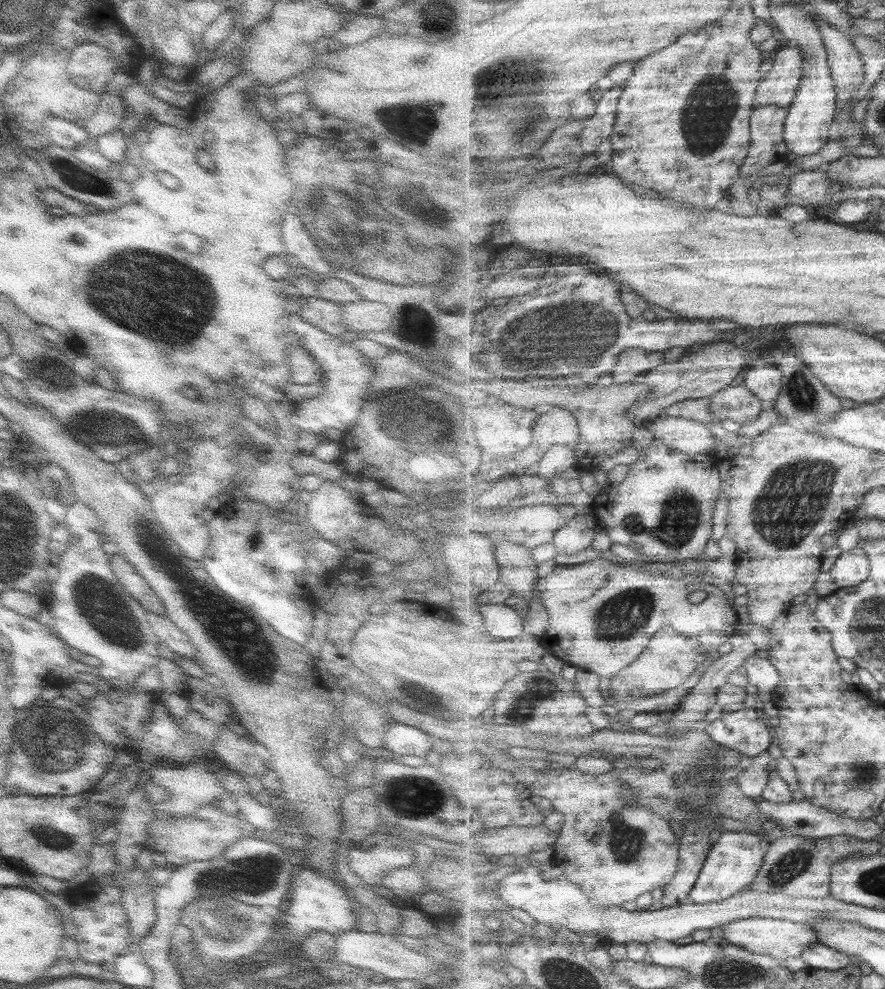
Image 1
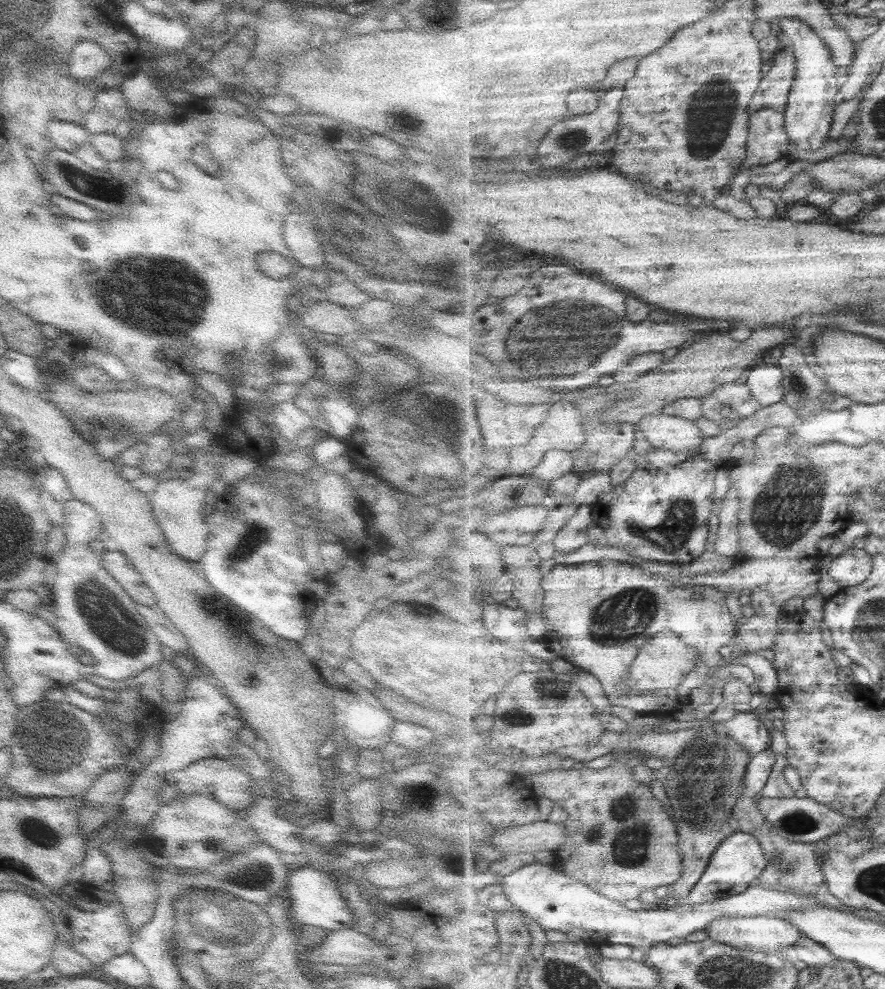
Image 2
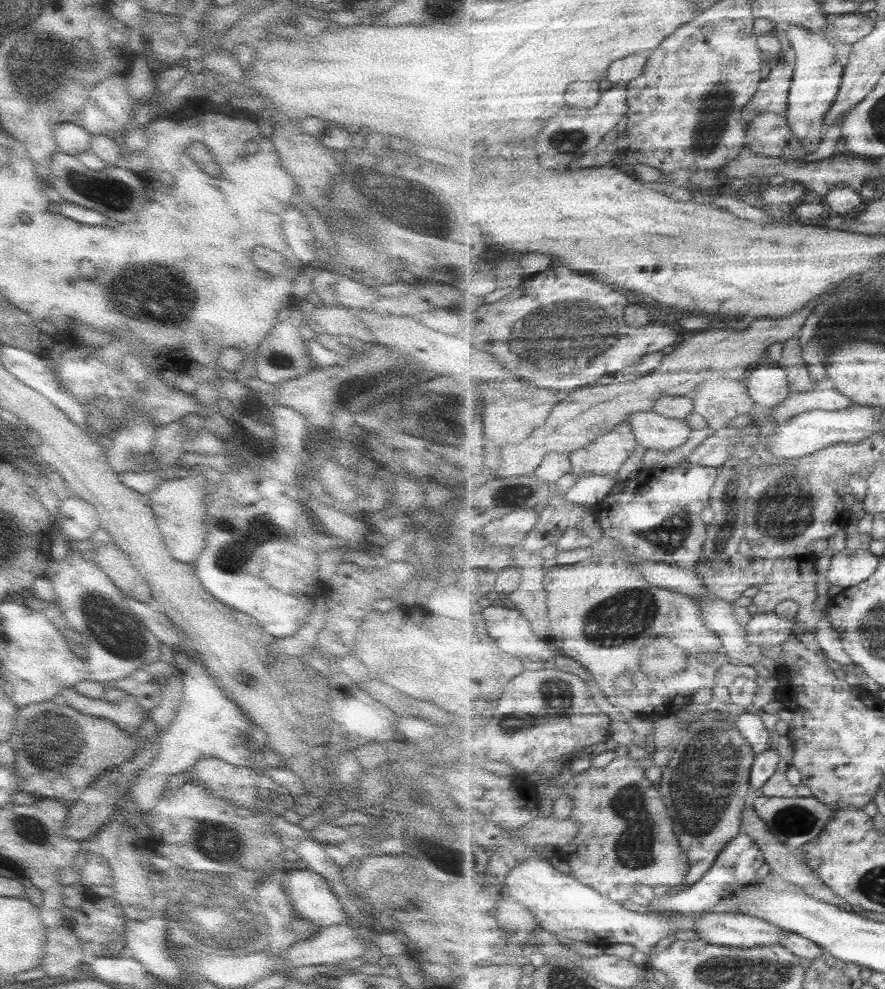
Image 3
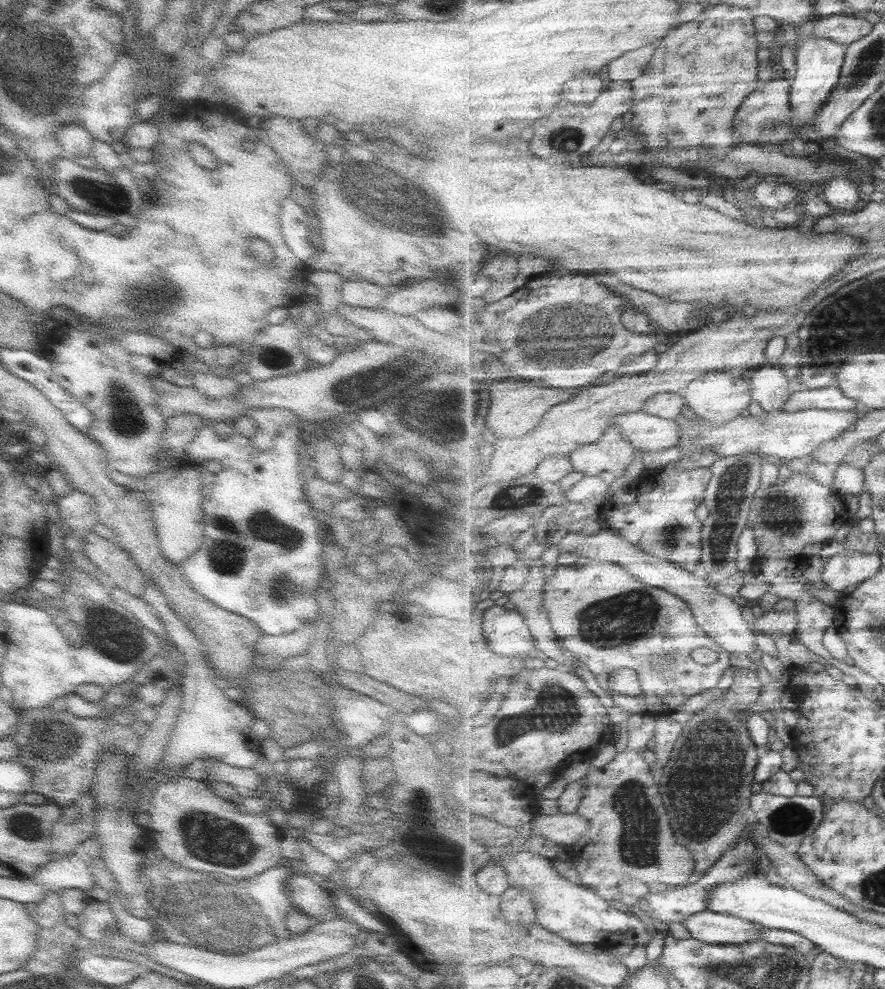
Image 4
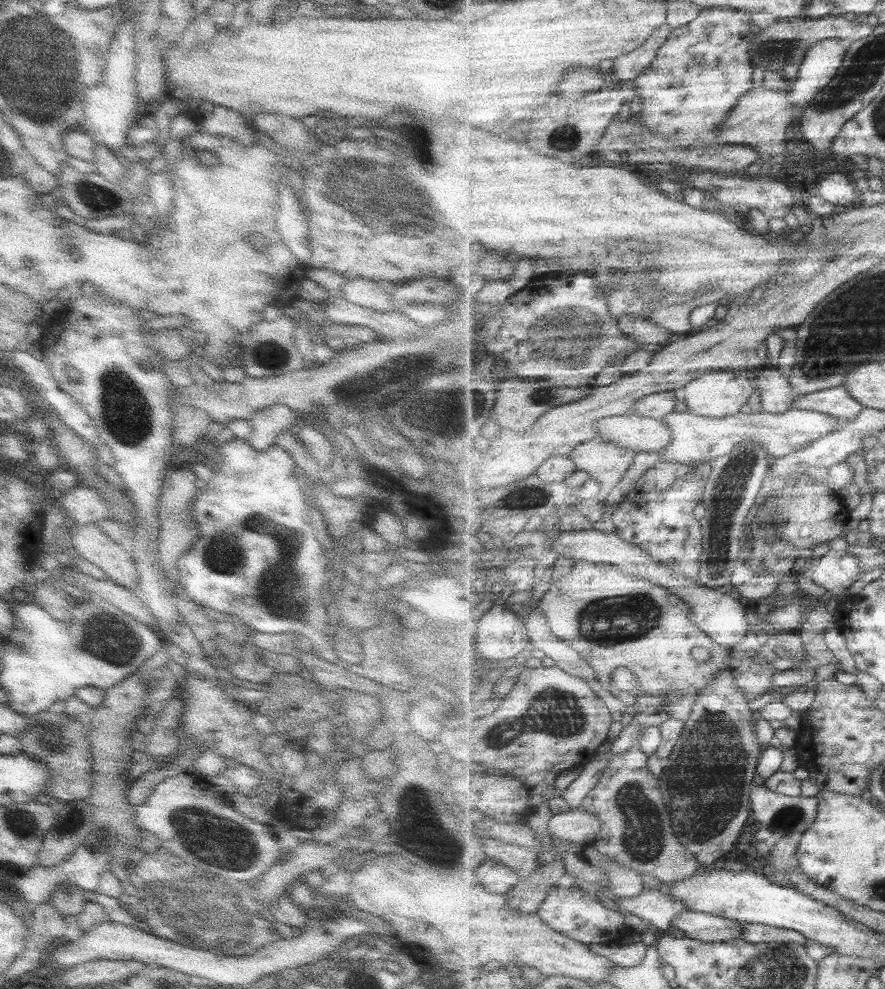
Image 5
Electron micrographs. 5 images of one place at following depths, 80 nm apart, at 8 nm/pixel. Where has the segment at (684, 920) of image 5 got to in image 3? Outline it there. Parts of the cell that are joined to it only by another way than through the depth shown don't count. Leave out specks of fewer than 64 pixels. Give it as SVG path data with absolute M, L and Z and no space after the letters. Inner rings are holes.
M709 912L698 918L693 930L699 934L700 939L717 946L733 948L779 945L788 932L753 916Z

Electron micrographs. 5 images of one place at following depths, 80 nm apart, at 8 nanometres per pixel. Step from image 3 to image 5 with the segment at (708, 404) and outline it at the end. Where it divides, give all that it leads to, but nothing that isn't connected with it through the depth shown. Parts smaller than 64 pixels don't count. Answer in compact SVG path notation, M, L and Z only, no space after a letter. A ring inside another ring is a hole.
M711 371L692 380L680 391L680 400L695 415L709 418L723 418L741 412L741 408L749 402L751 394L756 391L756 383L752 374L738 371Z

